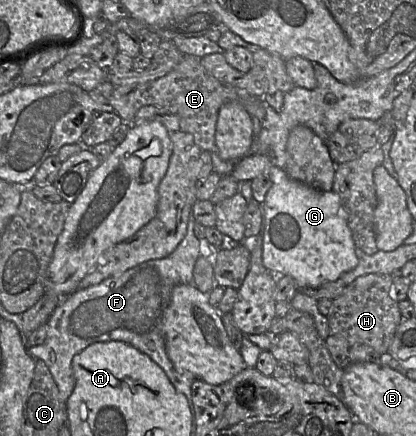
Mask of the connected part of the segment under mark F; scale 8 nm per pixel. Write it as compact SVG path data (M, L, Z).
M191 214L184 239L167 257L144 262L99 284L77 289L64 298L46 323L44 342L26 347L29 355L46 364L64 402L75 387L73 357L94 343L123 341L147 354L164 370L175 389L186 396L193 412L191 386L197 378L182 375L173 366L166 351L163 320L172 289L176 285L192 284L194 267L200 257L214 258L215 250L206 240L200 241L195 236L195 224Z

